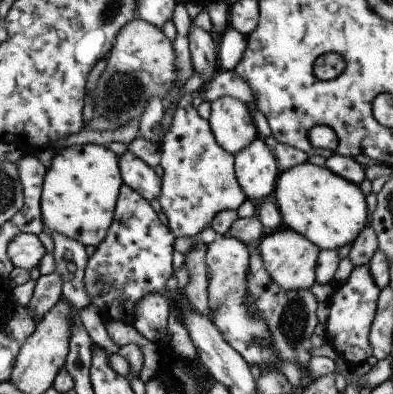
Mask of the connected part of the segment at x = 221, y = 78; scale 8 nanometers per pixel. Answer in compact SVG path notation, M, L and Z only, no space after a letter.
M225 70L216 77L212 77L203 85L201 91L204 100L211 103L221 96L229 96L247 104L254 101L253 92L248 83L235 71Z

